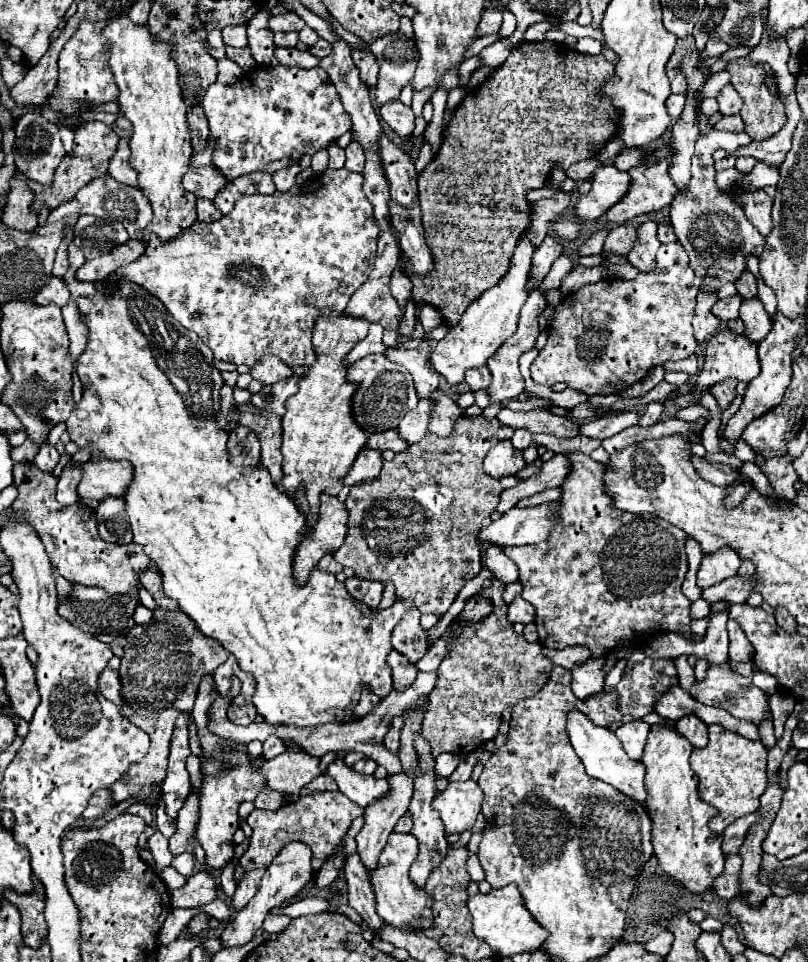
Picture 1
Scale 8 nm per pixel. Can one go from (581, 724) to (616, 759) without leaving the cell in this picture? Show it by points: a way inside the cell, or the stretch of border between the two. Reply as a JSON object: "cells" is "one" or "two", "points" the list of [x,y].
{"cells":"one","points":[[597,742]]}

